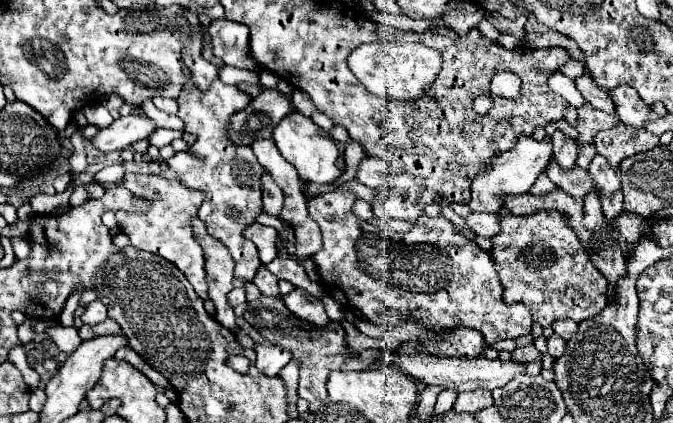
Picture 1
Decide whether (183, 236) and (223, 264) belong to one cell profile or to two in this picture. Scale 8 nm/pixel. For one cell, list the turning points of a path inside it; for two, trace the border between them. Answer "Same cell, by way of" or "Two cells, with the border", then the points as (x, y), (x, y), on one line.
Two cells, with the border (198, 217), (192, 219), (193, 232), (195, 233), (195, 240), (204, 250), (206, 281), (208, 284), (208, 297), (210, 299)

